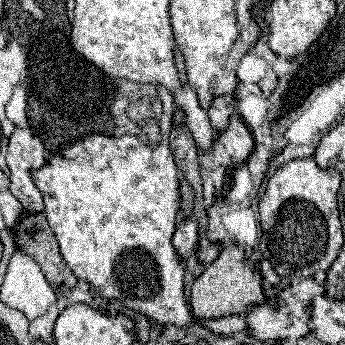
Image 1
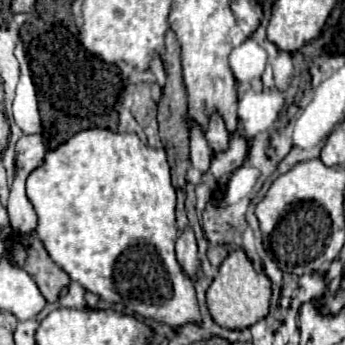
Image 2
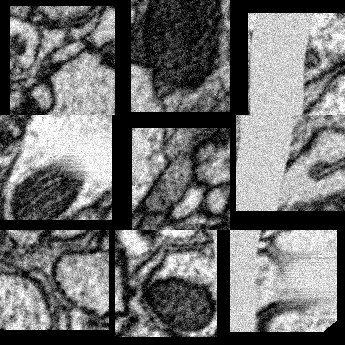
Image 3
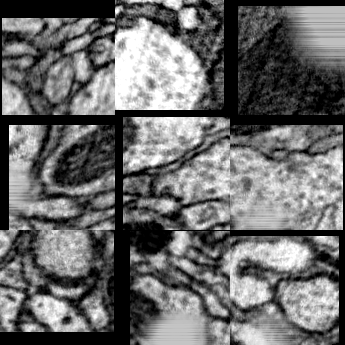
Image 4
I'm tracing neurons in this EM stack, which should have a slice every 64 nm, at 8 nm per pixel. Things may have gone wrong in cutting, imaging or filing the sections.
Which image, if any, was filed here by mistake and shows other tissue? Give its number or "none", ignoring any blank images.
none

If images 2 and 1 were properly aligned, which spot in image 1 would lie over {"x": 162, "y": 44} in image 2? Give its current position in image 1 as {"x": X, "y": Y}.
{"x": 159, "y": 51}

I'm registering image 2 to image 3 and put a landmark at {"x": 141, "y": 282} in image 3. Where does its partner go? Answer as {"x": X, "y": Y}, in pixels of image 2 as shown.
{"x": 265, "y": 249}

